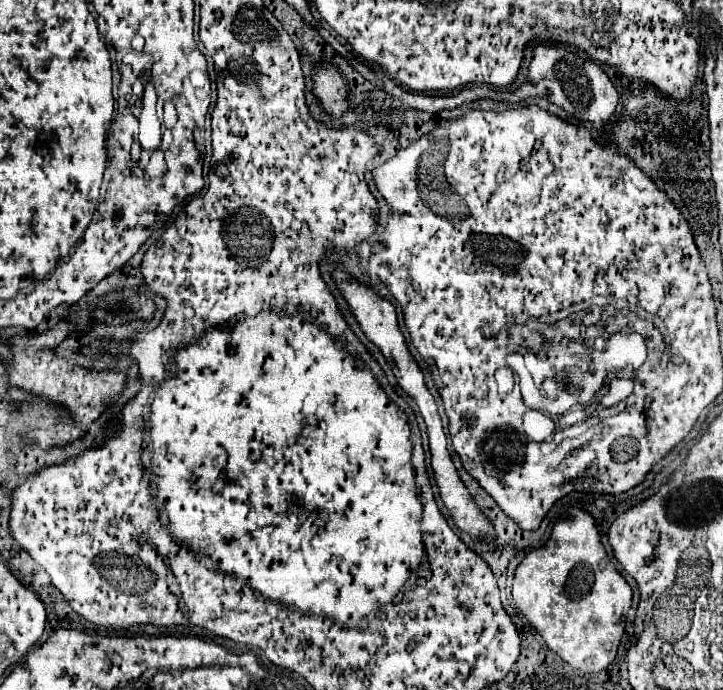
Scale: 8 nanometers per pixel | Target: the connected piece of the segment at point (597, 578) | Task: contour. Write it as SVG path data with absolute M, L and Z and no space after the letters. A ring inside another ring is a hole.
M574 506L566 515L554 524L548 542L542 548L528 552L526 558L518 564L512 582L512 600L514 606L526 616L526 620L538 628L538 634L544 638L552 652L558 652L558 656L576 670L597 674L602 672L602 666L612 664L616 658L624 630L624 622L620 620L630 610L632 588L624 576L614 570L614 564L610 562L600 542L598 528L590 512Z

